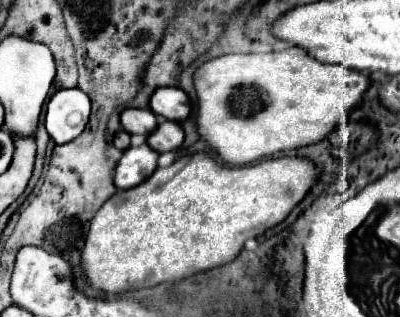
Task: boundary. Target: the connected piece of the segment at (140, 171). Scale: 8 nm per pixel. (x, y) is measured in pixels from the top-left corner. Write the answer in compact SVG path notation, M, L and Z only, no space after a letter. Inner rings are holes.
M147 144L127 148L115 170L115 186L127 190L145 182L157 170L157 158L159 154L153 152Z

